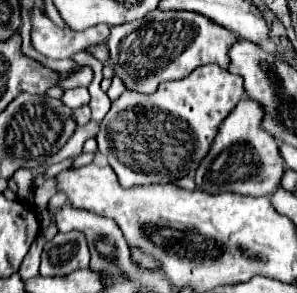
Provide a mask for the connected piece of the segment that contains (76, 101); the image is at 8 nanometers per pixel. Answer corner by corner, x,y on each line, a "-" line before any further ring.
84,87
68,89
68,91
62,95
62,101
64,101
68,107
78,109
78,107
88,105
88,101
90,101
90,93
88,93
88,89
84,89

